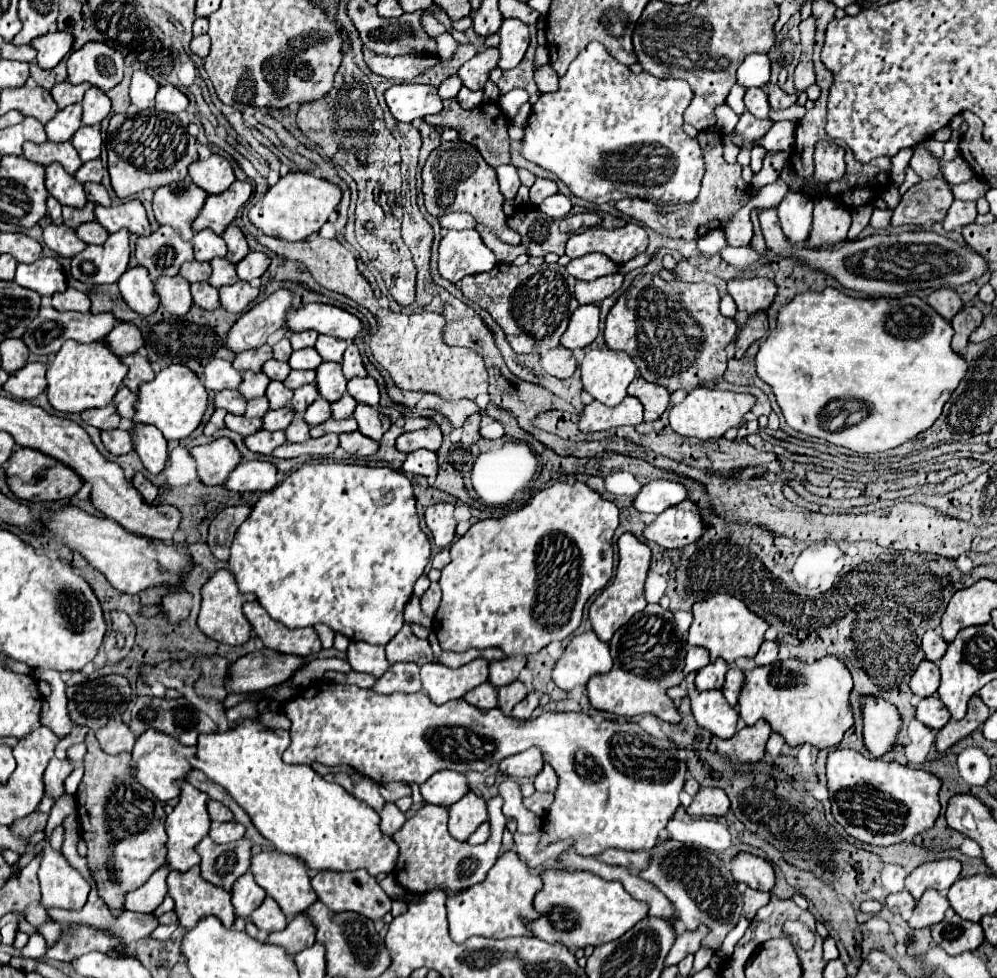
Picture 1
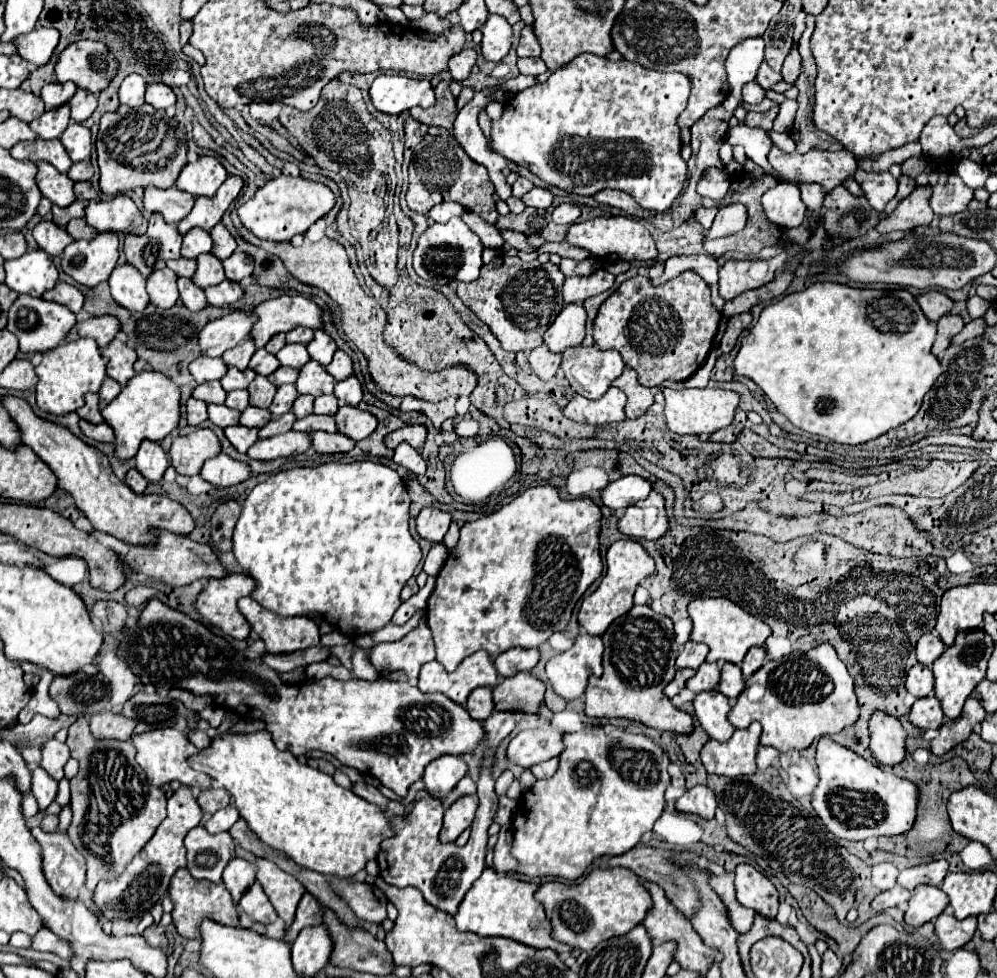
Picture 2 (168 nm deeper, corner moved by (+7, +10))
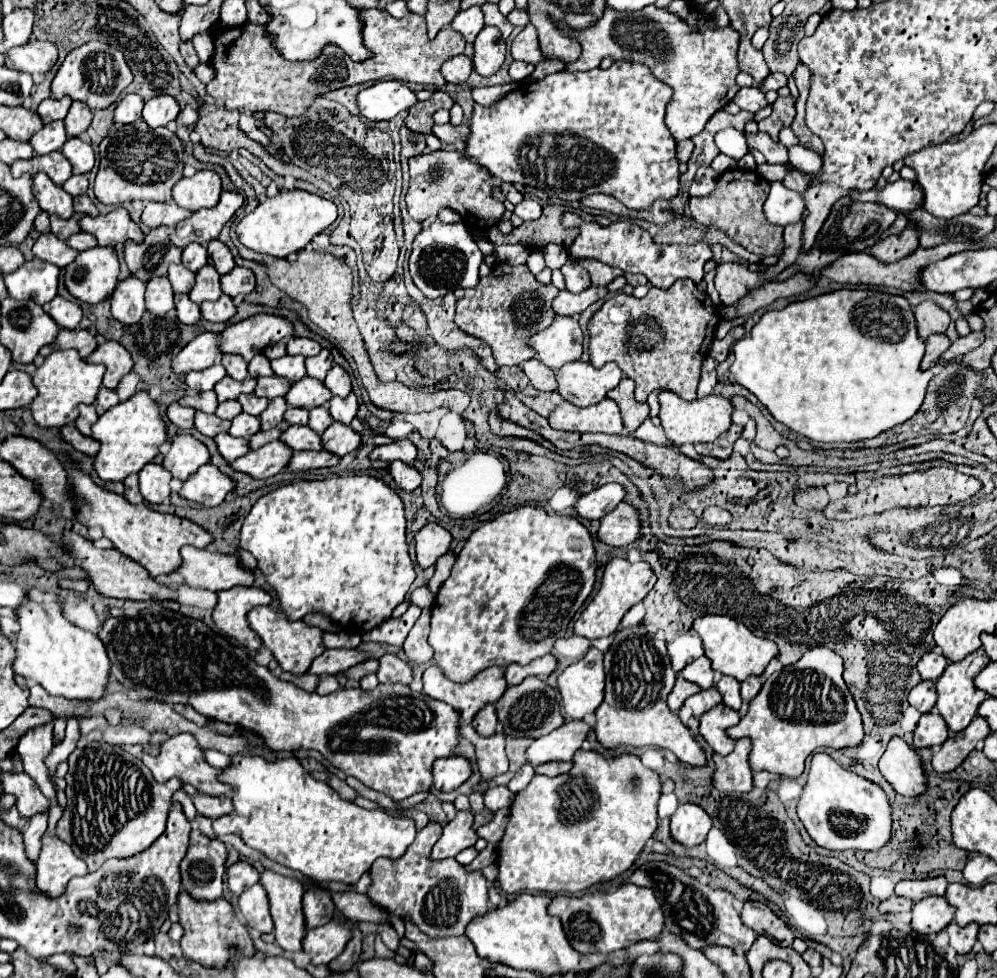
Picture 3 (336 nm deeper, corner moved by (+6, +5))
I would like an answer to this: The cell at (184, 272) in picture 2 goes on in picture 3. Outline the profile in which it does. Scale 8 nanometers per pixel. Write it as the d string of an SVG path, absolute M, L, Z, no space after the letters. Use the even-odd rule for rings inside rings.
M172 264L168 268L168 280L172 282L172 288L174 292L180 292L180 294L188 294L194 286L194 272L190 272L188 268L184 268L182 264Z

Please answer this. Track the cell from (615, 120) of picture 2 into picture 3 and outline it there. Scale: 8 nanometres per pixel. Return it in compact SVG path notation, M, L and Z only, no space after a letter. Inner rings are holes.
M628 60L614 62L608 70L564 70L548 74L542 80L526 82L508 92L492 106L474 104L464 154L486 168L494 178L508 184L532 186L562 200L582 200L582 196L604 192L620 200L626 208L642 210L654 200L672 200L680 186L676 140L664 124L670 96L670 88L666 88L650 68Z

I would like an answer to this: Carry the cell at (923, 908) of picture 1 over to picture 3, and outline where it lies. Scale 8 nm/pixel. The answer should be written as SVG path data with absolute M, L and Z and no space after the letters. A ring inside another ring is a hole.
M926 896L912 906L912 930L918 934L936 934L954 918L954 908L940 896Z

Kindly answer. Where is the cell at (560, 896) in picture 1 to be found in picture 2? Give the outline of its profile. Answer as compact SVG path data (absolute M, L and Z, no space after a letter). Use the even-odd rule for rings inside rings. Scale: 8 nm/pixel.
M625 867L593 869L581 879L581 883L567 881L547 881L543 883L535 899L543 903L547 919L553 927L553 939L591 951L599 941L613 935L623 935L637 923L645 919L645 911L651 907L649 891L639 883L639 877Z

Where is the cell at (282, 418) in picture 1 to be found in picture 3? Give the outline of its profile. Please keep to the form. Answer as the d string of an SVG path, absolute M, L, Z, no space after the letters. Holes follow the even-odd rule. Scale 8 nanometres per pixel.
M244 412L238 414L234 420L232 420L232 426L228 430L230 436L240 436L240 438L250 438L254 436L256 432L260 430L260 420L254 418L254 416L246 416Z

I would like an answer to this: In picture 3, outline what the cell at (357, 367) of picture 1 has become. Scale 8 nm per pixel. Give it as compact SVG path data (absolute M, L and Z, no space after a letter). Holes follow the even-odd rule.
M332 366L326 380L324 380L324 386L334 394L334 396L340 396L340 398L346 398L350 392L352 392L352 386L350 386L350 376L346 374L346 370L342 370L340 366Z

